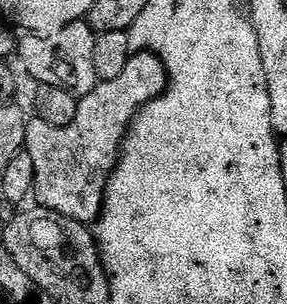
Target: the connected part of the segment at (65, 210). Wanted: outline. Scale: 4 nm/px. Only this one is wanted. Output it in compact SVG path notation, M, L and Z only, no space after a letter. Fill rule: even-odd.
M133 53L126 69L115 80L97 81L95 88L78 101L78 116L68 126L46 124L33 117L26 128L24 153L34 160L34 198L43 209L70 216L85 224L95 223L104 211L108 181L116 171L124 139L132 121L146 104L164 94L168 73L158 56Z

